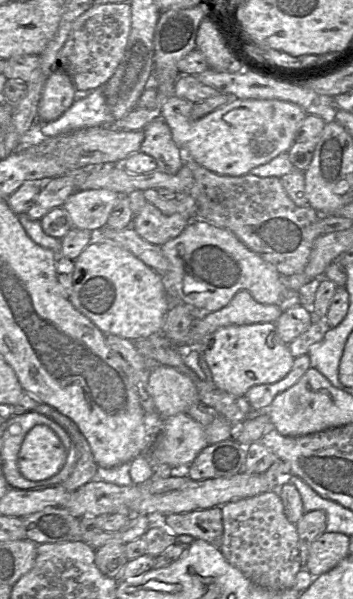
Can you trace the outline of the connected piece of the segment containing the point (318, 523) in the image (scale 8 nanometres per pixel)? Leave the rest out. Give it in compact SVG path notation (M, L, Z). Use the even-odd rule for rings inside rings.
M322 510L304 513L295 524L298 534L301 569L305 567L311 544L325 532L327 516Z

